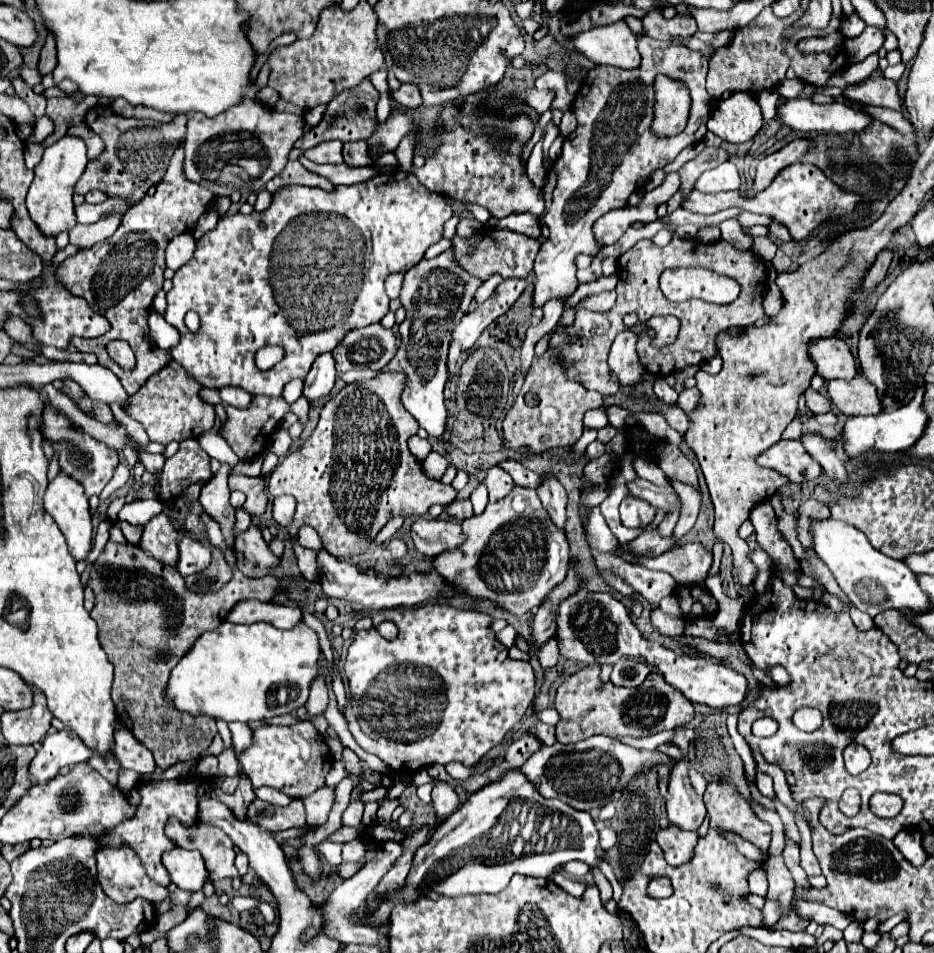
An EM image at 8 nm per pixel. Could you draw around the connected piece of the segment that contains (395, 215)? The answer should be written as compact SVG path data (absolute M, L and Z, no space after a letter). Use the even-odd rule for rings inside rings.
M395 170L395 172L387 172L387 174L377 174L367 182L361 184L353 184L353 186L337 186L335 192L325 192L321 188L307 188L307 186L285 186L281 188L275 196L271 206L265 212L251 212L249 216L243 214L235 214L235 216L225 216L219 220L219 224L203 234L203 238L197 242L195 254L193 258L181 266L175 276L173 276L173 288L167 292L167 310L165 310L165 320L169 324L173 324L179 330L179 344L173 346L171 354L173 360L177 360L201 386L207 388L223 388L223 386L239 386L243 390L247 390L249 394L265 394L265 396L281 396L283 394L283 386L295 378L305 378L307 370L311 370L311 364L315 362L315 358L321 352L331 352L341 340L343 336L353 330L353 328L361 328L373 322L381 322L381 318L387 314L389 310L389 298L385 294L383 282L389 274L393 272L407 272L411 266L415 266L425 250L441 240L443 234L443 224L453 216L453 206L449 204L449 198L445 194L439 192L431 192L427 190L411 172L403 172L403 170ZM189 310L195 310L201 318L201 328L197 332L189 332L183 318ZM269 344L279 344L285 348L285 358L271 370L263 372L255 366L255 352L263 346Z

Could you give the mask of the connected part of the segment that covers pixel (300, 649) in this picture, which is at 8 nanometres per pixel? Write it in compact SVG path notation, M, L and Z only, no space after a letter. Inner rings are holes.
M223 622L217 630L205 632L195 646L181 658L181 662L173 668L169 684L167 684L167 698L181 710L189 714L207 714L211 718L223 718L225 722L259 722L263 718L273 718L277 714L295 712L299 706L305 706L309 696L311 682L319 676L317 660L321 658L323 650L319 646L317 632L307 624L299 622L291 630L275 628L269 622L255 622L249 626L229 624ZM275 692L285 692L285 704L277 704L271 700Z

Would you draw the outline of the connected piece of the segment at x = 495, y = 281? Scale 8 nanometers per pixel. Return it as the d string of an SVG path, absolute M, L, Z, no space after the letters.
M491 276L487 282L483 282L481 286L479 286L479 290L475 292L475 302L485 302L493 292L495 292L495 288L499 286L503 282L503 278L501 276Z

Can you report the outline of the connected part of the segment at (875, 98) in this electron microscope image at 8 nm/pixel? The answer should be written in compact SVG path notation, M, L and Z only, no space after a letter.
M881 70L873 72L867 80L845 88L843 92L847 98L853 98L853 100L863 102L863 104L901 110L901 98L897 94L897 84L893 80L885 80L881 76Z

